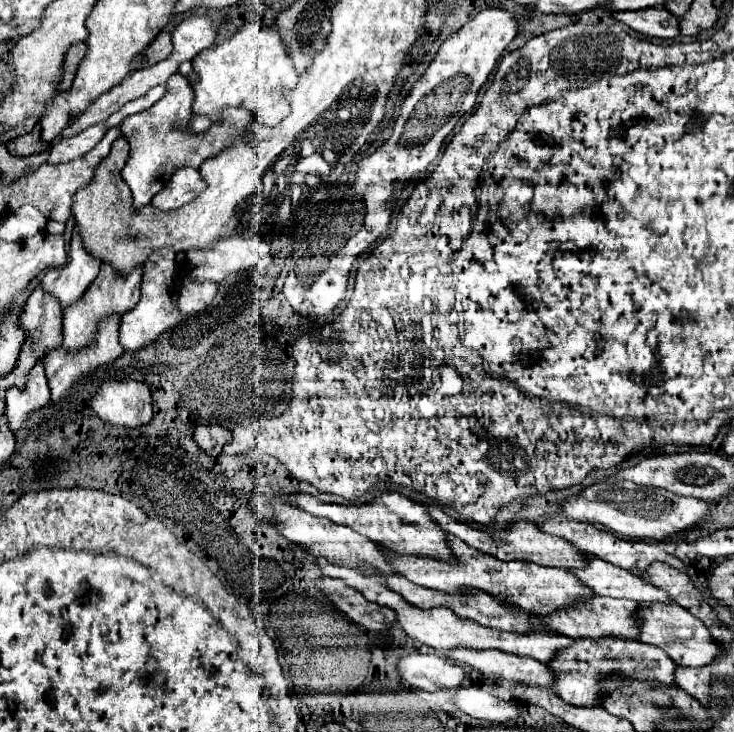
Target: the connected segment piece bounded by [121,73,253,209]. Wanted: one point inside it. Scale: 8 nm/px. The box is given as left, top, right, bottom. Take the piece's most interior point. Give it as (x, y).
(160, 143)

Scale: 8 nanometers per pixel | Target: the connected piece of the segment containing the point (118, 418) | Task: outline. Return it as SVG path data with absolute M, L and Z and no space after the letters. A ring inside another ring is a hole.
M103 381L89 405L111 425L141 427L153 419L151 387L141 381Z

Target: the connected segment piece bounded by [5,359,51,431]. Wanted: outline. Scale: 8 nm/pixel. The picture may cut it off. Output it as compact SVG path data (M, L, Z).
M43 359L29 371L27 387L23 387L23 389L11 387L5 393L5 399L7 399L5 413L9 415L9 427L11 427L11 431L19 431L23 427L27 415L39 407L45 407L51 399L51 393L47 387L47 377L43 371Z

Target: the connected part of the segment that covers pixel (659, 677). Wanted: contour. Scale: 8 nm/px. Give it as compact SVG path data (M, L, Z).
M575 639L575 643L567 647L567 651L559 651L559 655L555 655L555 661L547 663L547 667L553 671L553 689L559 693L563 701L577 707L599 705L599 693L601 693L599 679L611 671L621 671L621 675L629 679L661 681L661 683L675 681L673 679L675 663L663 649L625 639Z

